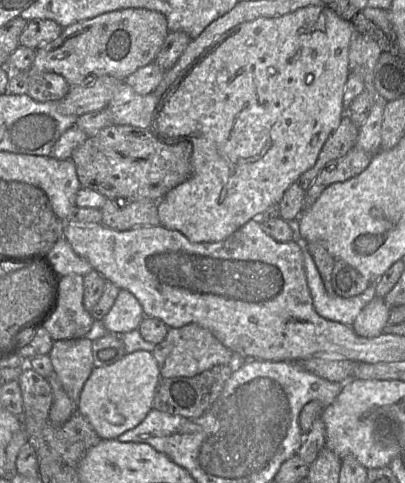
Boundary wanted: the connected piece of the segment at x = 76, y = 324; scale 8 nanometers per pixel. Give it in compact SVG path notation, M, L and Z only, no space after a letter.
M61 276L59 301L52 315L43 323L53 341L86 337L94 319L83 304L83 276Z

